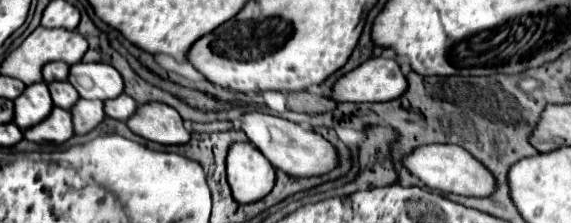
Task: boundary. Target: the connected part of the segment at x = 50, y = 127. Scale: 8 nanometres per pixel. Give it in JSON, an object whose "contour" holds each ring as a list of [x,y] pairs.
{"contour":[[[54,107],[52,113],[38,123],[36,127],[30,127],[26,131],[26,139],[34,143],[50,141],[50,143],[64,143],[74,135],[74,125],[72,125],[72,115],[70,111],[64,111],[60,107]]]}

